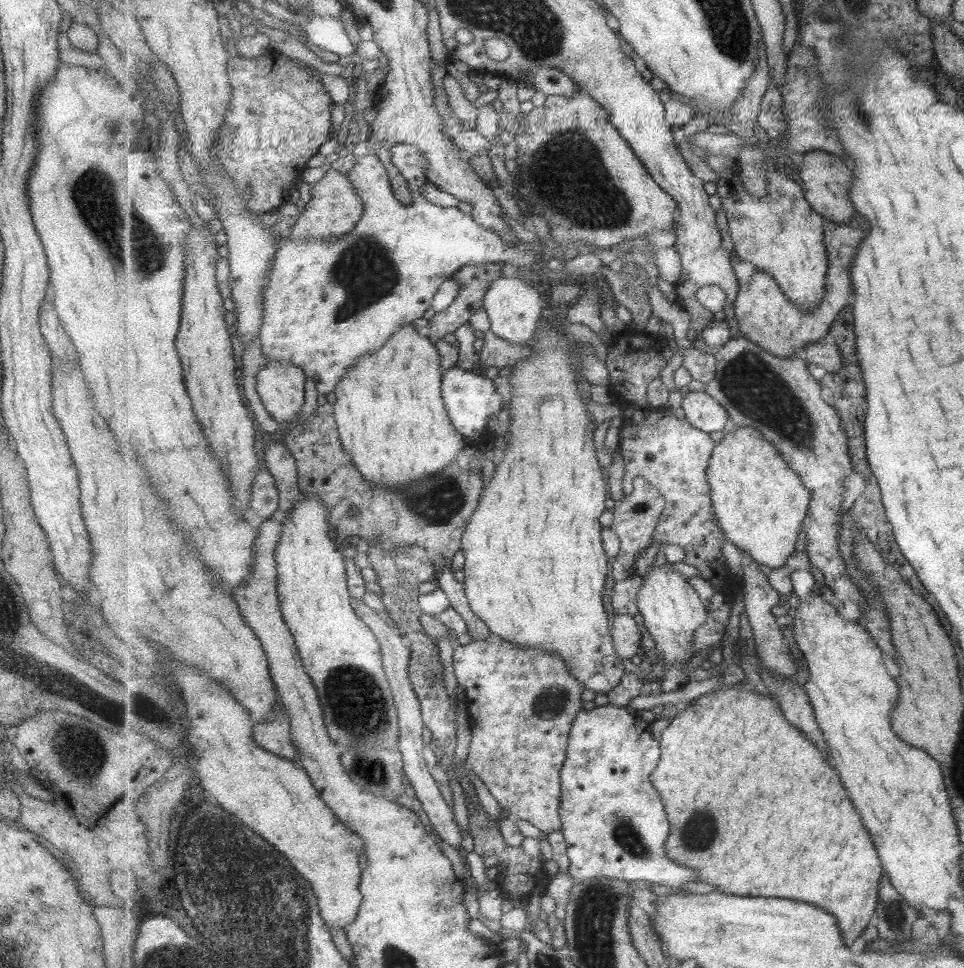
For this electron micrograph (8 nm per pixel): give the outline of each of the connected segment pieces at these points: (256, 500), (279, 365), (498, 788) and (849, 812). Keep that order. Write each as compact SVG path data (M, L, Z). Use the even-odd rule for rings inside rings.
M267 468L260 470L252 486L252 509L265 520L280 514L280 492L276 480Z
M266 361L265 367L256 375L257 392L261 396L266 410L276 422L286 422L288 425L296 424L300 412L305 406L305 382L307 382L305 371L291 363Z
M495 633L487 638L470 636L473 640L469 644L454 646L453 668L457 684L466 691L472 739L464 763L460 766L456 762L448 774L457 780L461 780L463 775L481 778L510 816L529 821L547 835L562 830L562 766L566 761L574 720L583 709L581 694L587 688L570 673L566 659L556 652L517 646Z
M735 684L731 688L721 686L717 691L694 700L687 709L680 709L672 722L663 730L660 738L662 757L651 775L655 788L663 794L662 799L667 806L671 834L666 840L666 851L673 862L679 866L692 868L698 874L700 882L716 886L717 891L744 897L777 897L795 901L809 902L823 910L830 911L838 919L838 927L847 946L855 944L855 940L865 932L871 918L875 918L879 904L880 880L885 873L876 844L873 844L869 832L863 826L861 816L855 812L856 806L844 785L841 776L835 774L835 768L825 762L823 752L809 740L798 728L795 728L784 715L777 700L761 696L753 691L744 691L743 685Z

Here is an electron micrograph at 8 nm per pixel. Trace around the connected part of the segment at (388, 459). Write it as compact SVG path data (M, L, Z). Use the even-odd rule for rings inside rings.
M412 325L398 330L386 345L359 359L334 390L336 421L343 446L362 475L381 488L399 488L431 478L461 459L465 437L451 420L442 395L442 356L429 336L423 337Z

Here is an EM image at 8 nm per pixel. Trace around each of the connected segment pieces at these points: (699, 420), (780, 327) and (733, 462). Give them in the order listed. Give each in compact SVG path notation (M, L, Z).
M691 391L683 397L681 406L685 418L699 430L706 433L719 432L727 426L730 414L728 410L707 391Z
M858 215L851 222L835 223L835 228L825 233L824 241L830 258L827 277L828 291L825 300L814 310L802 310L801 306L796 306L794 302L791 302L770 274L754 272L749 283L740 287L735 303L735 312L742 333L779 358L791 358L800 349L807 349L816 342L825 344L829 340L829 330L837 314L849 304L849 296L854 296L854 280L852 279L854 260L860 251L860 246L872 230L872 224L865 217Z
M751 426L738 427L736 431L725 434L714 448L707 474L712 488L712 508L726 538L742 553L751 555L759 565L773 571L787 565L800 541L799 534L803 531L804 520L810 509L812 492L790 467L789 461L782 457L778 447L769 442L760 429Z

